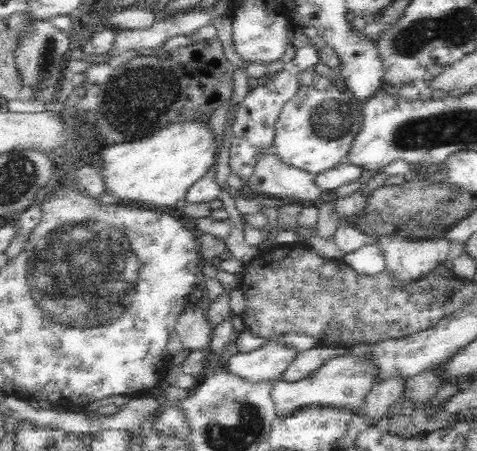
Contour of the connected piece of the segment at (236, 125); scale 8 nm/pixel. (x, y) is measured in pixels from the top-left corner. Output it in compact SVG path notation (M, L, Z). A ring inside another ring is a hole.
M319 38L308 39L295 53L295 58L285 62L283 69L275 73L273 78L267 79L265 86L252 89L236 110L236 118L232 124L232 137L230 138L229 165L231 172L239 178L247 180L253 172L257 156L261 151L267 151L274 146L275 128L278 114L283 105L291 100L299 88L298 74L302 70L311 70L319 62L319 46L324 46L324 41Z

